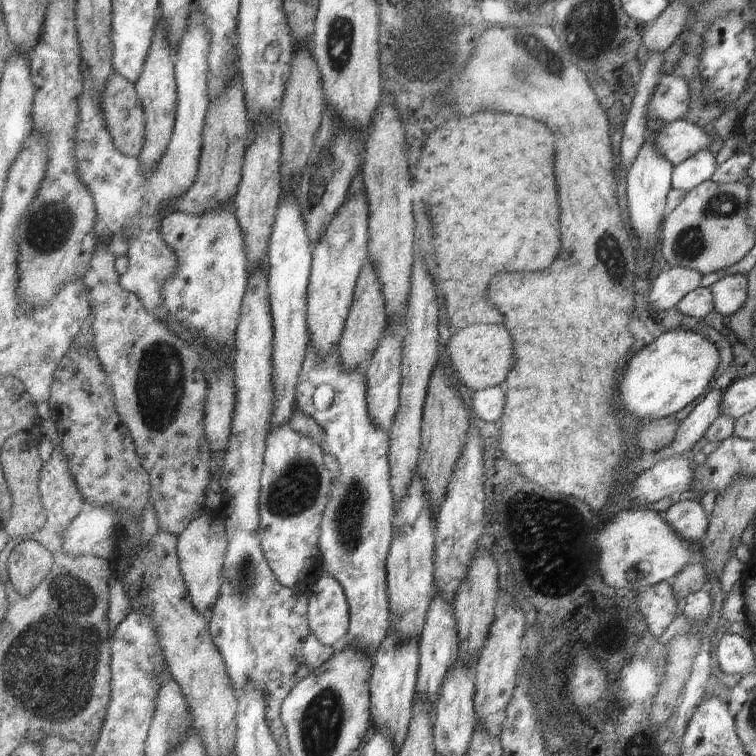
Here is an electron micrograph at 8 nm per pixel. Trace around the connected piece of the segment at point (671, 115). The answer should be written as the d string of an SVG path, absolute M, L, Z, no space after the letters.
M663 74L650 94L648 114L664 123L681 119L689 104L689 91L686 82L677 74Z

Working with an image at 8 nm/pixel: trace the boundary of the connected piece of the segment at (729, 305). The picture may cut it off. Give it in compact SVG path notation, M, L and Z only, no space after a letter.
M727 275L708 286L715 312L731 316L746 301L745 275Z

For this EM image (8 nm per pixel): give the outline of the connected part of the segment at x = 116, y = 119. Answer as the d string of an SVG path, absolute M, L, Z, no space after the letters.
M115 72L103 94L101 94L102 106L104 107L105 119L108 120L108 130L111 132L113 142L124 155L138 157L144 149L146 133L145 108L140 102L137 88L133 82L129 82L123 75Z

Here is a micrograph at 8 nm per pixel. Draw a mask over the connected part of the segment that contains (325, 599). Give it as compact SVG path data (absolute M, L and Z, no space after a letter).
M323 573L308 590L308 625L311 633L339 653L346 646L350 606L341 583Z

